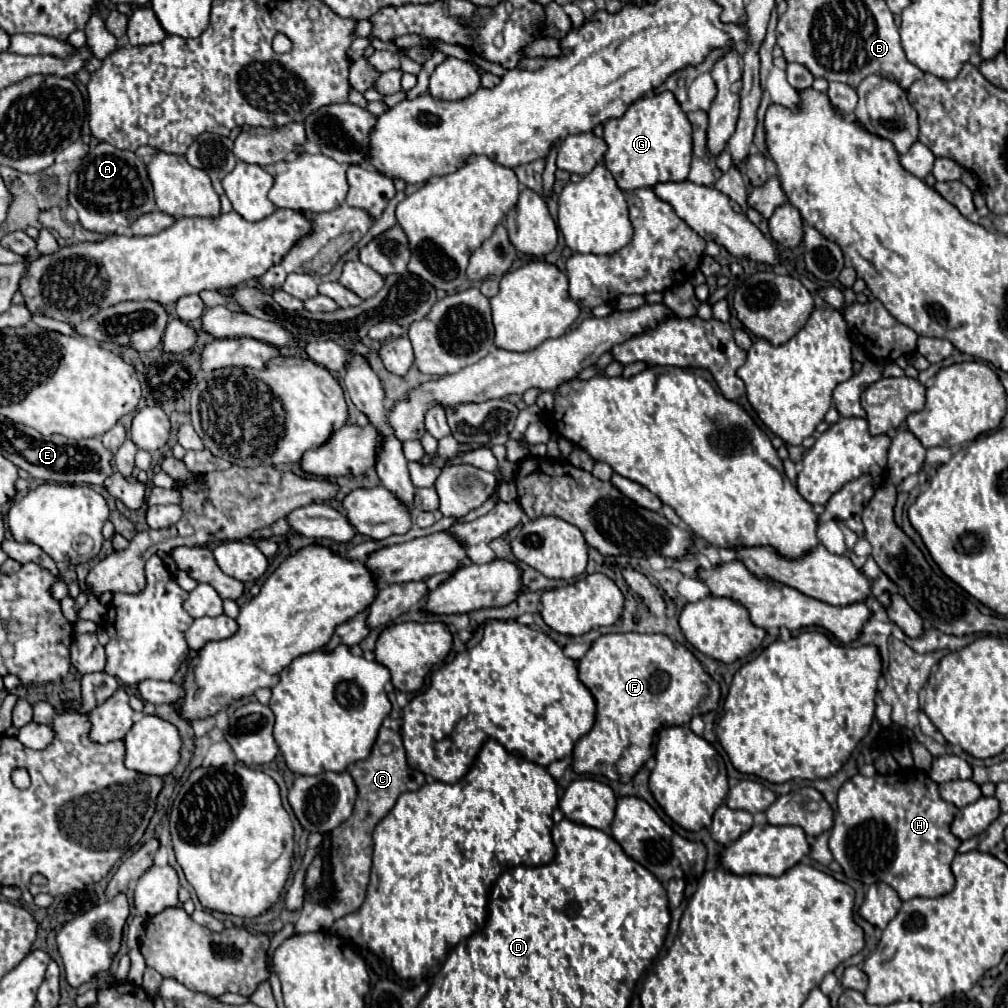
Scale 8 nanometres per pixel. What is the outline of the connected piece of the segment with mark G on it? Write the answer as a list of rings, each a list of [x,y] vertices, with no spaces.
[[[662,91],[652,97],[640,97],[628,107],[628,111],[622,117],[608,119],[604,123],[604,141],[608,145],[608,151],[604,155],[604,165],[614,175],[622,191],[652,187],[660,181],[684,181],[688,177],[690,159],[692,159],[692,125],[686,113],[682,111],[680,103],[676,101],[676,97],[668,91]]]

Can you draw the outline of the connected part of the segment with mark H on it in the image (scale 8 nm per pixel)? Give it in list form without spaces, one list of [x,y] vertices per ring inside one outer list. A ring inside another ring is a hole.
[[[922,773],[922,781],[916,775],[880,775],[874,777],[854,775],[838,791],[838,809],[830,835],[830,851],[844,869],[846,877],[858,879],[864,885],[878,881],[888,883],[902,901],[912,897],[940,897],[954,889],[954,875],[950,863],[962,843],[950,831],[952,817],[958,809],[944,801],[938,793],[938,785]]]

